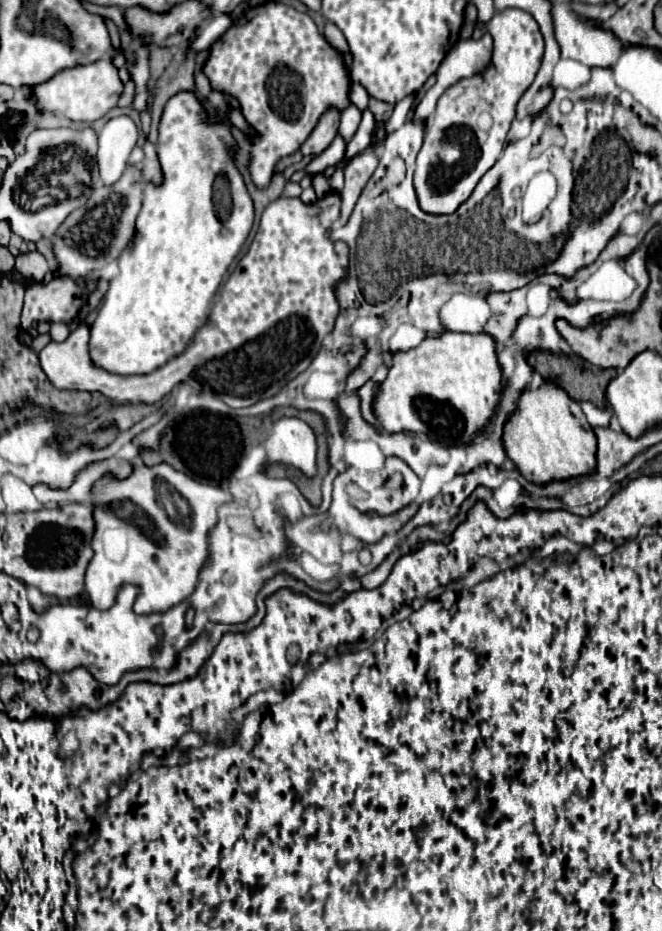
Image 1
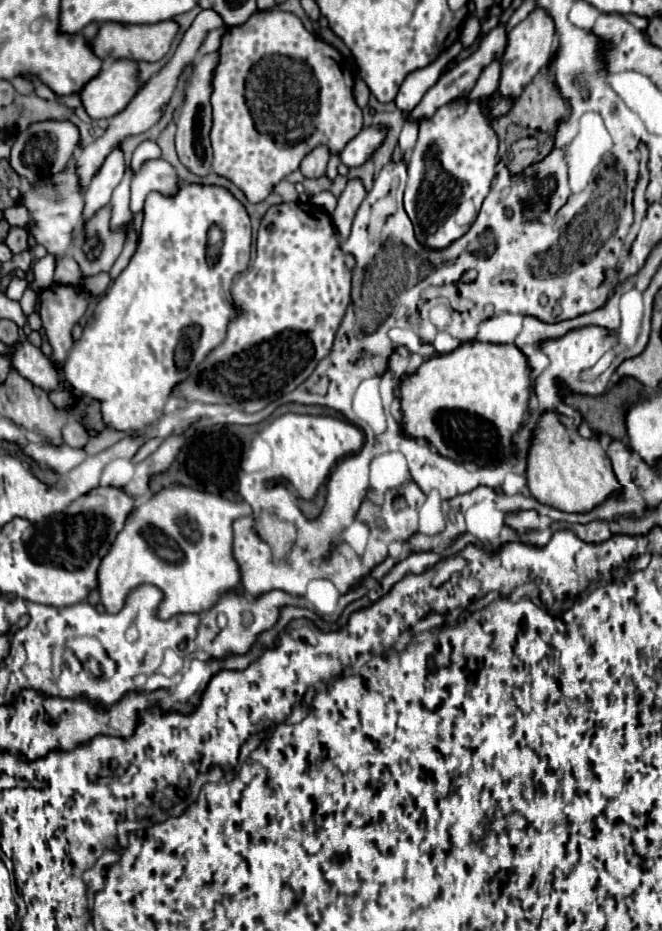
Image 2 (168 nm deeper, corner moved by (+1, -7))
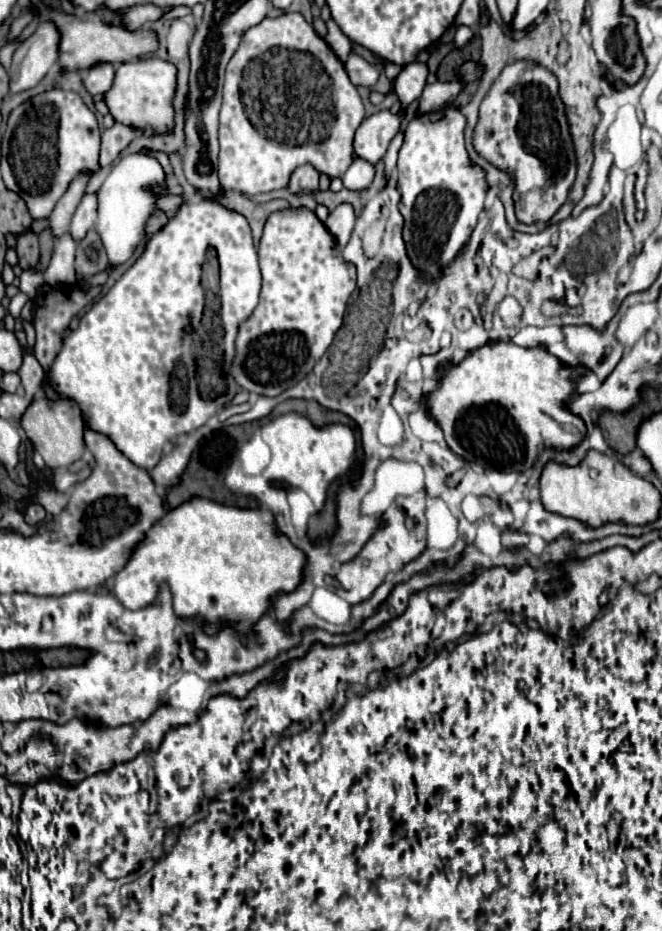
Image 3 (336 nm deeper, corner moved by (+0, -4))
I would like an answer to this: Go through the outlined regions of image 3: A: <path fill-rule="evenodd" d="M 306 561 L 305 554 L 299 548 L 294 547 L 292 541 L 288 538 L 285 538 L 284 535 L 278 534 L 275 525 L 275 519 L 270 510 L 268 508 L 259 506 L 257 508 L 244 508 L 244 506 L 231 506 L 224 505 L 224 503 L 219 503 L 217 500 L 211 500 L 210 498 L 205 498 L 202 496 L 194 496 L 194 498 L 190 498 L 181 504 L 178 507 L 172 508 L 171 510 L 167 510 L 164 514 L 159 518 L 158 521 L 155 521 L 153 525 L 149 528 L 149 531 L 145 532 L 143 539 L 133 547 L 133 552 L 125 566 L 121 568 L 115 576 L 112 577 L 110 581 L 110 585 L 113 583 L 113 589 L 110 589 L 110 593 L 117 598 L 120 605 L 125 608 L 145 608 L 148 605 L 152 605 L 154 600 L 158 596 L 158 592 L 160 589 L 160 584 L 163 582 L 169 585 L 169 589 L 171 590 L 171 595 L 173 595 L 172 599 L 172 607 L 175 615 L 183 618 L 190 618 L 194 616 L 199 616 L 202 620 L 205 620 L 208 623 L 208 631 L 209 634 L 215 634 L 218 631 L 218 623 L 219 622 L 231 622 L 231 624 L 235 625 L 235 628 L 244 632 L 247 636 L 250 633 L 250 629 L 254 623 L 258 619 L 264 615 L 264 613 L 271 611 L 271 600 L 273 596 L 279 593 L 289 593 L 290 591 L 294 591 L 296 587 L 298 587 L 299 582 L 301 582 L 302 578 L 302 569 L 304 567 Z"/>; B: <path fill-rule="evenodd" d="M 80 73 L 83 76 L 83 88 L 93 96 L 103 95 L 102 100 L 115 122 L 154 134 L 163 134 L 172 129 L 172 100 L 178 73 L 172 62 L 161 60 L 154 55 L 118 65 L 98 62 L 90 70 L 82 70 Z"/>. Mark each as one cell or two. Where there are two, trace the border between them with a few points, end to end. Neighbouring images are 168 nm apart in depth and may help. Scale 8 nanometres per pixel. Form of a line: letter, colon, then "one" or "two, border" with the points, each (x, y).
A: one
B: two, border (115, 65), (112, 83), (103, 95)

